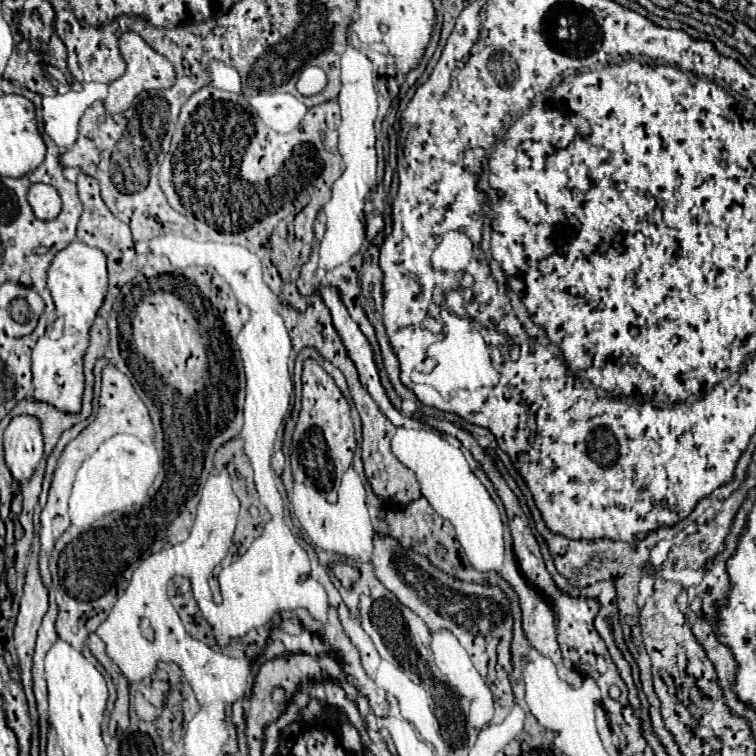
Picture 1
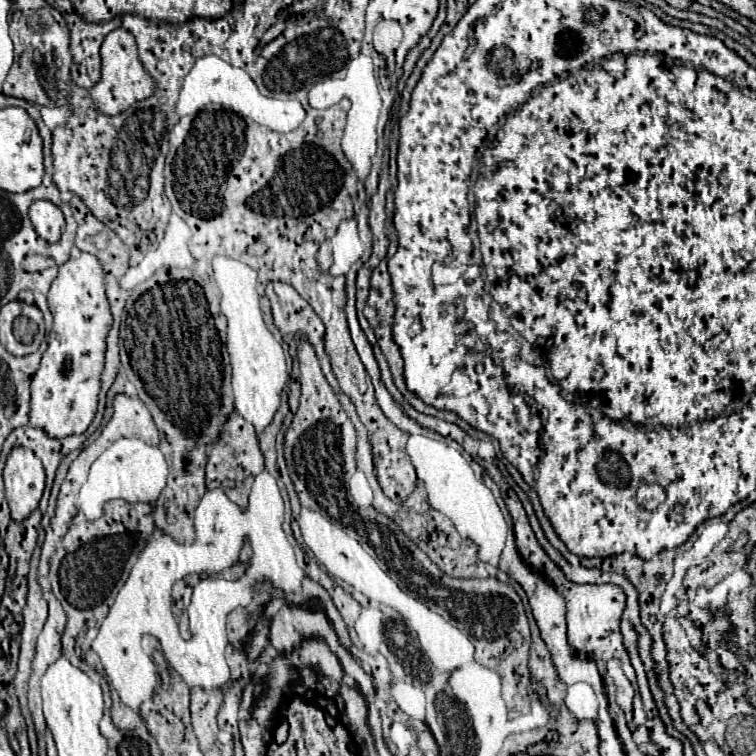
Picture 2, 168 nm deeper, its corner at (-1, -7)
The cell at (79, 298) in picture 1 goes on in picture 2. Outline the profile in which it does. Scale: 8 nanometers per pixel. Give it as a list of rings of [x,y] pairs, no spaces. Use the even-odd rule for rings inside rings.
[[[79,254],[79,258],[67,260],[59,268],[59,276],[47,294],[57,336],[49,338],[41,366],[31,382],[29,426],[45,430],[51,438],[83,434],[97,412],[107,334],[113,324],[103,278],[101,262],[93,254]]]

